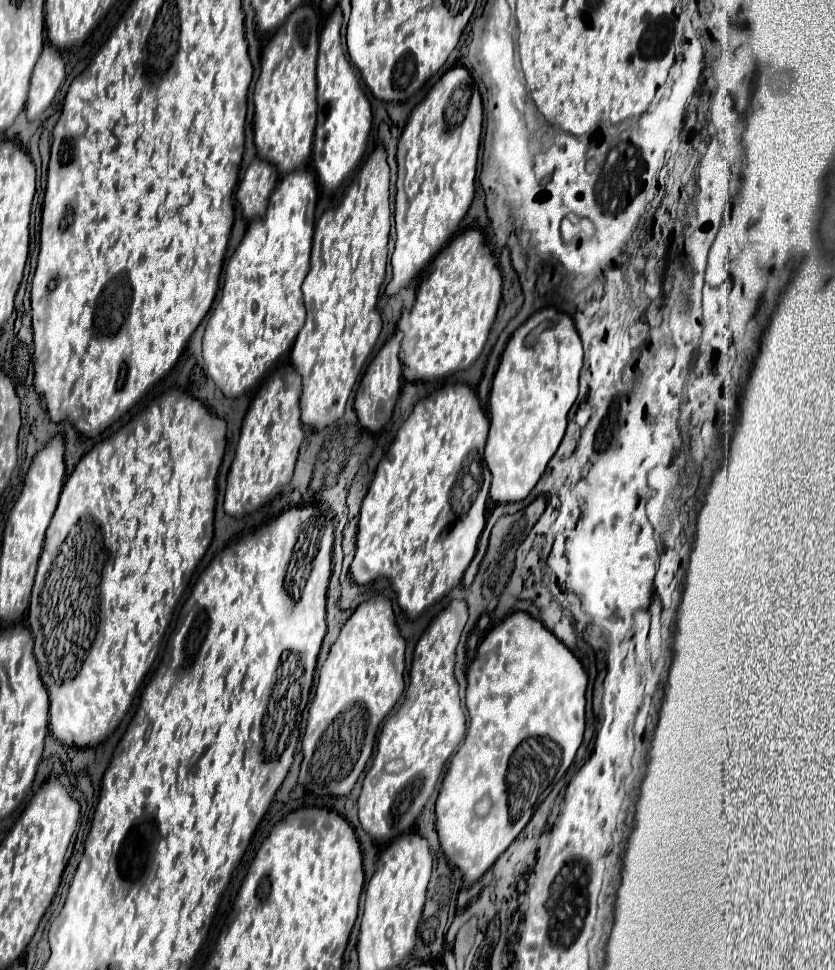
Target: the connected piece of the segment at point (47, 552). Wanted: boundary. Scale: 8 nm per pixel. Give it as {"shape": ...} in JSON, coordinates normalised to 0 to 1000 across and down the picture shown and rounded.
{"shape":[[[219,364],[206,382],[196,391],[196,400],[199,401],[190,408],[184,410],[171,426],[166,426],[158,433],[140,445],[135,446],[131,453],[116,457],[90,481],[90,486],[83,490],[78,496],[78,502],[73,506],[71,523],[61,535],[61,541],[56,545],[56,560],[47,575],[44,591],[40,607],[37,610],[34,641],[42,659],[42,677],[49,690],[49,700],[59,712],[59,747],[61,756],[75,766],[75,768],[92,768],[92,770],[107,770],[126,764],[145,745],[150,739],[152,731],[159,725],[159,719],[183,686],[195,655],[205,642],[207,628],[214,620],[224,605],[224,601],[232,591],[241,574],[246,572],[253,556],[255,556],[255,533],[257,533],[259,518],[259,494],[265,473],[267,473],[267,463],[269,463],[269,434],[257,430],[250,420],[242,413],[232,410],[230,407],[220,406],[212,395],[212,385],[217,380],[217,371]]]}

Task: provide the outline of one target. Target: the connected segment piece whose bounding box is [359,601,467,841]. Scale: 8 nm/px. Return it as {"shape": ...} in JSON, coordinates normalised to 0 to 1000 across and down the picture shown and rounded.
{"shape":[[[540,620],[540,624],[519,638],[497,665],[495,686],[490,692],[492,704],[487,708],[485,723],[456,752],[451,778],[435,803],[435,815],[430,822],[432,853],[449,867],[468,867],[495,855],[497,844],[521,815],[533,785],[557,758],[557,735],[552,731],[550,706],[543,698],[545,667],[557,642],[559,622]]]}

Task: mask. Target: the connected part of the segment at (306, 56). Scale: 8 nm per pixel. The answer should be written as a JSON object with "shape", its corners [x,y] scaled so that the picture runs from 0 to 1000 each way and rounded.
{"shape":[[[360,5],[356,7],[339,28],[327,36],[322,46],[313,55],[313,77],[305,88],[305,152],[313,164],[329,170],[337,180],[344,180],[360,172],[375,152],[375,137],[380,125],[380,81],[377,81],[377,65],[380,65],[380,51],[382,51],[382,18],[375,7]]]}

